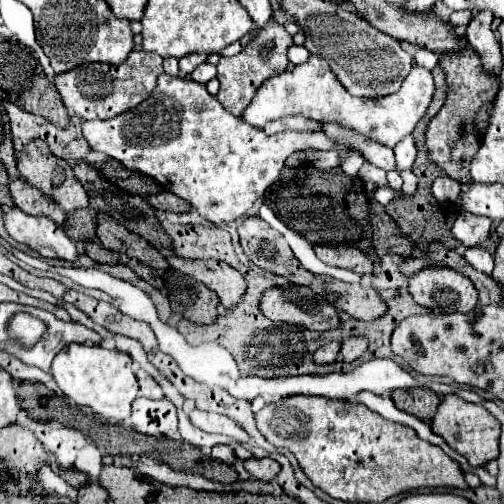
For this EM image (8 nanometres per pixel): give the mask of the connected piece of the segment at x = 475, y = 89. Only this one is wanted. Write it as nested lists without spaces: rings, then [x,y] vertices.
[[[463,48],[451,54],[441,54],[439,66],[445,70],[447,98],[439,114],[433,116],[431,122],[427,124],[427,130],[425,130],[425,142],[429,150],[427,154],[429,154],[429,160],[433,160],[445,172],[445,176],[457,180],[463,186],[471,186],[475,182],[469,174],[469,166],[473,156],[479,150],[479,136],[475,134],[477,132],[475,116],[483,106],[495,100],[495,94],[499,90],[499,80],[487,78],[487,74],[483,74],[479,56],[471,48]]]

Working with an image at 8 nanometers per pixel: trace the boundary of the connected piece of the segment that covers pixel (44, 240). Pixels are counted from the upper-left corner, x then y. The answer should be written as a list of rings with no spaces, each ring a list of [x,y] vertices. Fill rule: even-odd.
[[[11,206],[3,212],[3,224],[13,240],[35,248],[45,258],[63,258],[69,262],[77,258],[75,242],[47,216],[31,216]]]

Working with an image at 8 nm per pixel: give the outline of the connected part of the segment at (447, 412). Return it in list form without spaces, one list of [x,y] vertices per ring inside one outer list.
[[[447,394],[439,408],[435,418],[431,420],[431,428],[435,434],[441,434],[441,438],[459,454],[463,454],[471,466],[485,466],[489,460],[499,456],[499,422],[497,418],[487,412],[481,404],[471,404],[459,398],[457,394]]]

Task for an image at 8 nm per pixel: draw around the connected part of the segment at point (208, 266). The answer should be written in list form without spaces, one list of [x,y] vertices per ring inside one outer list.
[[[169,254],[167,262],[169,262],[171,268],[175,268],[175,270],[203,282],[205,286],[209,286],[219,296],[219,300],[225,308],[235,306],[235,302],[239,302],[239,298],[243,296],[245,280],[227,262],[189,260],[189,258],[181,258],[181,256],[175,256],[175,254]]]

